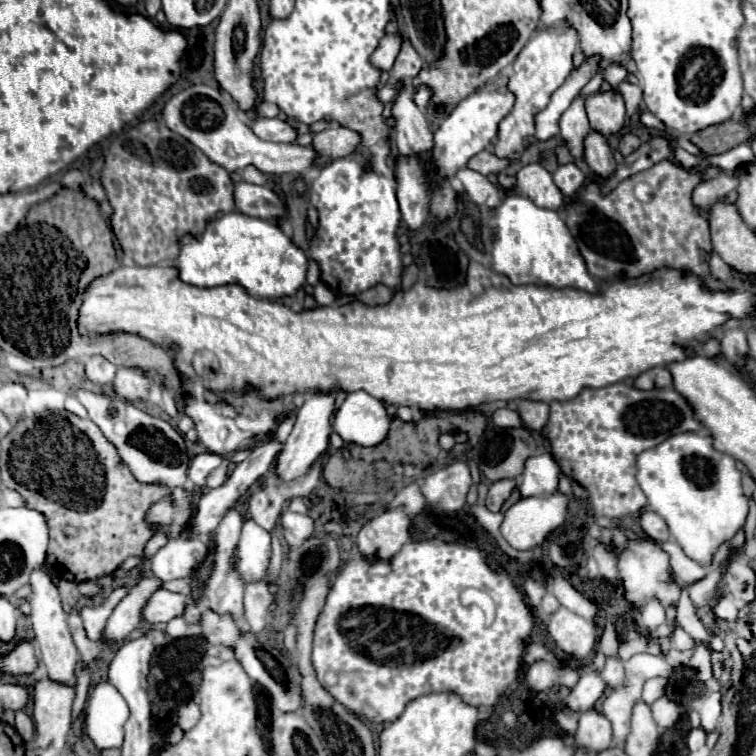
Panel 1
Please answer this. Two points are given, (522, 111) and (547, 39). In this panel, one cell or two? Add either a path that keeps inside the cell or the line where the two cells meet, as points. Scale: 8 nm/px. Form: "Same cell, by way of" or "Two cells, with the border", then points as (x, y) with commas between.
Same cell, by way of (521, 108), (544, 67)

